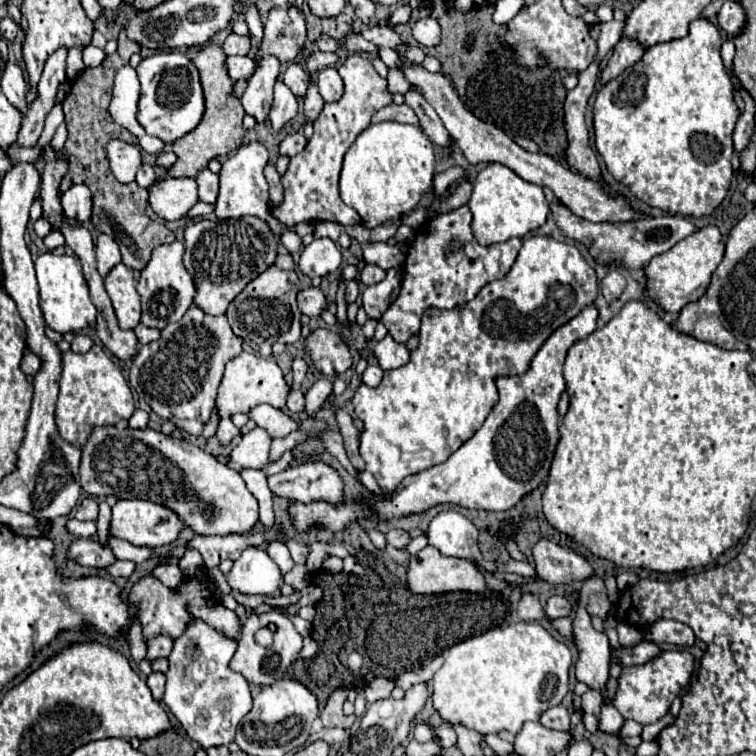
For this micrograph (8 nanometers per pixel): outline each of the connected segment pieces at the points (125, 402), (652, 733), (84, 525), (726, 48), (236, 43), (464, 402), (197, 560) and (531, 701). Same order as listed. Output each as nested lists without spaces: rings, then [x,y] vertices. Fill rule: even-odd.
[[[93,346],[85,354],[64,352],[62,354],[62,379],[59,381],[58,404],[55,422],[65,442],[83,448],[93,428],[113,426],[133,414],[133,394],[129,390],[119,366],[101,346]]]
[[[665,716],[665,718],[661,718],[659,722],[655,722],[655,724],[647,724],[647,726],[643,726],[643,732],[641,732],[641,740],[645,740],[645,742],[649,742],[649,740],[653,740],[665,726],[669,726],[669,724],[673,724],[673,716]]]
[[[69,518],[65,528],[67,528],[67,532],[71,532],[77,538],[91,538],[97,532],[95,522],[81,522],[81,520],[75,520],[75,518]]]
[[[725,40],[721,46],[721,58],[723,58],[723,66],[729,76],[733,76],[733,56],[735,56],[735,46],[731,44],[731,40]]]
[[[229,34],[225,40],[223,40],[223,44],[221,44],[221,48],[223,48],[223,52],[229,56],[229,54],[239,54],[239,56],[247,56],[249,54],[249,38],[247,36],[237,36],[237,34]]]
[[[533,236],[523,240],[523,246],[505,278],[485,284],[471,302],[451,310],[427,308],[421,318],[419,346],[411,352],[409,362],[401,368],[385,372],[381,384],[373,390],[361,384],[353,398],[355,414],[363,420],[359,440],[365,470],[373,474],[381,488],[395,490],[405,476],[419,474],[445,462],[449,454],[453,454],[481,428],[487,414],[497,404],[499,394],[495,380],[499,376],[527,372],[533,356],[545,340],[557,328],[575,318],[585,306],[593,304],[597,292],[599,284],[595,270],[585,262],[575,246],[567,246],[549,236]]]
[[[187,550],[187,554],[181,558],[179,566],[185,576],[193,576],[197,572],[197,568],[205,570],[205,564],[201,562],[201,554],[197,550]]]
[[[519,622],[505,628],[489,630],[481,636],[473,636],[447,650],[445,664],[433,676],[433,708],[443,722],[463,724],[481,736],[509,730],[517,734],[523,722],[537,722],[541,712],[561,704],[567,694],[567,672],[571,666],[571,652],[563,642],[557,642],[539,622]]]

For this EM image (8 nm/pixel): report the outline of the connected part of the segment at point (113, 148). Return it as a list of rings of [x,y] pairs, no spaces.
[[[111,140],[107,144],[107,156],[111,162],[113,174],[121,184],[135,180],[135,172],[141,166],[141,152],[137,146],[121,140]]]

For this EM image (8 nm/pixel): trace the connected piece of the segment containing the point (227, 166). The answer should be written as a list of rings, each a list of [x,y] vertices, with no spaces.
[[[251,142],[247,146],[241,146],[235,150],[235,154],[231,154],[225,162],[223,162],[223,168],[219,172],[219,178],[221,178],[221,188],[219,188],[219,196],[217,196],[217,202],[215,202],[215,216],[225,220],[225,218],[241,218],[241,216],[259,216],[259,218],[265,218],[265,221],[269,224],[273,233],[280,236],[287,231],[294,231],[299,236],[304,237],[307,234],[311,234],[315,229],[315,222],[300,223],[294,226],[286,226],[278,221],[271,215],[269,210],[269,190],[267,190],[267,180],[265,180],[265,166],[267,166],[267,150],[261,142]]]

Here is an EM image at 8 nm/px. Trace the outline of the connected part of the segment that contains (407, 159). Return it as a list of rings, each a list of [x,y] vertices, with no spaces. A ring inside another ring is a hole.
[[[379,122],[371,124],[347,150],[339,192],[343,202],[357,210],[363,224],[375,228],[401,218],[401,214],[409,214],[421,196],[431,190],[433,172],[433,146],[421,128],[399,122]]]

